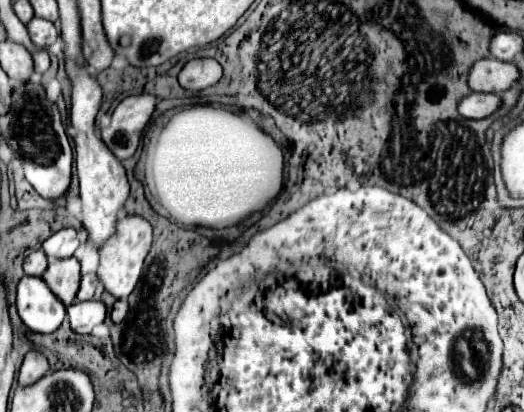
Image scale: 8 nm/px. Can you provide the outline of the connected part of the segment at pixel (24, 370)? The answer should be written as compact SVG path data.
M32 351L24 357L24 363L18 371L18 385L20 387L28 387L32 383L36 383L40 377L44 377L48 373L48 361L44 355Z

